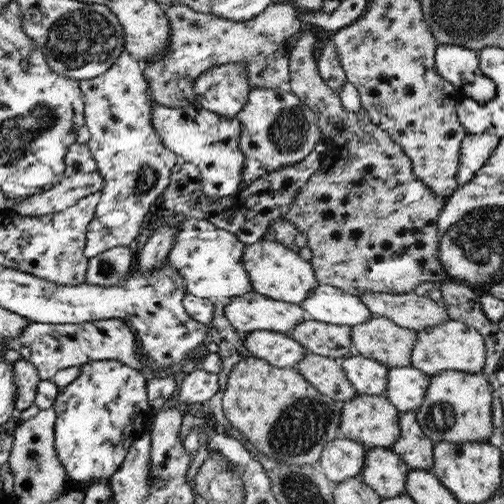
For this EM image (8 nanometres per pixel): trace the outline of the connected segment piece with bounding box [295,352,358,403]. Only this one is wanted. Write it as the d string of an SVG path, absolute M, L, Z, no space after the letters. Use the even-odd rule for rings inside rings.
M308 352L295 368L314 388L332 400L338 400L339 403L350 402L358 395L337 359Z

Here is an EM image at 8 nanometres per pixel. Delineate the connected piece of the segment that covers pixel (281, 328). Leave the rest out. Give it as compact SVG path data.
M254 291L231 299L230 304L225 307L225 316L238 332L245 334L258 330L289 334L298 327L298 324L301 324L307 318L305 309L301 305L274 300Z

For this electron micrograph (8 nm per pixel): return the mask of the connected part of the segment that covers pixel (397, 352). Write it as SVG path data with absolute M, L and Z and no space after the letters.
M373 315L368 322L352 326L353 348L357 354L381 361L389 368L411 366L418 335L393 320Z

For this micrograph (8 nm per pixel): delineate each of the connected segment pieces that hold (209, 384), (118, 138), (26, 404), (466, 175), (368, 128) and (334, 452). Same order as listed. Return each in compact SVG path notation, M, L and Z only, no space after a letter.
M199 367L184 377L177 400L184 407L200 407L202 404L207 405L218 390L218 373L209 373Z
M127 51L114 62L111 70L104 75L80 82L82 98L85 101L85 126L91 137L87 143L100 175L104 177L105 188L101 191L101 202L97 204L97 212L93 222L88 224L84 256L88 259L101 255L102 252L117 246L130 246L130 242L138 236L138 230L150 212L152 204L158 196L165 192L168 180L172 178L173 167L176 167L178 156L174 156L164 141L158 136L153 126L153 107L157 104L151 93L144 71L145 64L132 57Z
M16 360L14 367L14 380L17 383L17 400L15 407L26 410L36 403L37 386L41 382L37 366L29 360Z
M467 134L461 148L461 164L457 171L457 188L462 188L476 176L492 152L498 147L500 137L489 134Z
M308 27L298 32L296 46L290 47L291 59L289 68L292 79L286 89L298 96L304 104L309 105L309 107L313 109L313 112L318 112L317 124L321 125L322 133L326 133L330 141L327 144L327 152L323 156L320 168L308 178L308 182L306 182L304 186L300 186L300 190L298 194L296 194L294 202L290 204L290 210L284 212L284 214L280 216L280 219L286 219L290 221L290 223L294 223L294 227L298 229L298 232L306 234L308 248L312 251L310 262L313 264L314 272L316 272L318 284L320 285L340 288L343 292L349 293L351 296L358 296L361 298L367 293L402 295L414 292L421 283L448 281L449 278L446 271L444 271L442 263L438 261L438 254L440 254L440 235L438 235L438 225L436 225L440 210L446 205L446 198L435 193L429 185L414 174L412 161L410 161L410 158L404 153L404 150L387 132L384 132L384 130L376 126L376 124L370 120L364 108L360 108L358 112L348 112L348 110L342 106L340 95L334 93L320 76L320 69L312 55L314 52L314 42L313 33L310 32Z
M342 438L330 440L319 462L328 479L337 485L348 478L359 478L364 468L364 458L366 449L359 442Z

